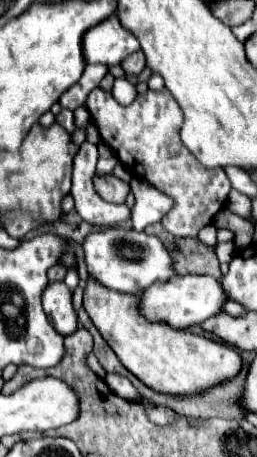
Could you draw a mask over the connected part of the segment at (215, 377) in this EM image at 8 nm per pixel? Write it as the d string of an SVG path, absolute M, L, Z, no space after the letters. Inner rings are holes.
M88 277L86 281L82 305L100 335L118 355L120 363L142 383L160 393L196 393L230 379L240 369L240 353L236 353L234 347L206 339L204 335L196 335L186 329L172 329L164 321L152 323L140 311L140 297L116 293L94 281L94 277Z

